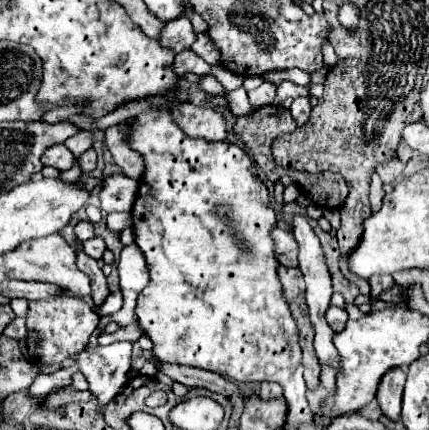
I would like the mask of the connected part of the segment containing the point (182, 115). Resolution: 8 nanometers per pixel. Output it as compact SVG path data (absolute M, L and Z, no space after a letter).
M185 102L185 104L173 106L169 112L175 124L191 138L203 138L203 140L215 142L215 140L225 140L227 136L223 114L213 108Z

